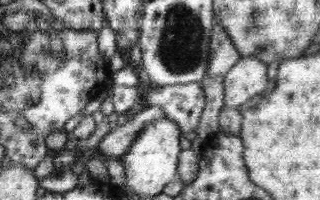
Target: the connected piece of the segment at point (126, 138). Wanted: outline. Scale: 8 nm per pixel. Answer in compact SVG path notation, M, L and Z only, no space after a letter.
M145 105L141 111L133 115L130 121L108 132L97 145L98 151L106 157L120 159L128 151L138 132L142 131L147 123L164 116L165 111L162 107Z

